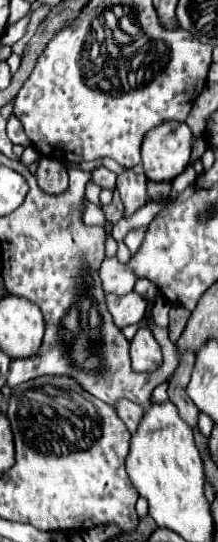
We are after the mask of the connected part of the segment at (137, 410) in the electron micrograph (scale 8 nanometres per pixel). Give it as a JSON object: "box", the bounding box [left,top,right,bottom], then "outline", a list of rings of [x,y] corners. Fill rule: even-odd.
{"box":[115,401,145,433],"outline":[[[119,401],[117,407],[115,407],[115,411],[117,411],[117,415],[123,419],[123,423],[127,425],[127,429],[129,429],[131,433],[137,431],[139,421],[141,421],[141,417],[143,417],[143,413],[145,413],[143,407],[139,407],[139,405],[131,403],[131,401]]]}

